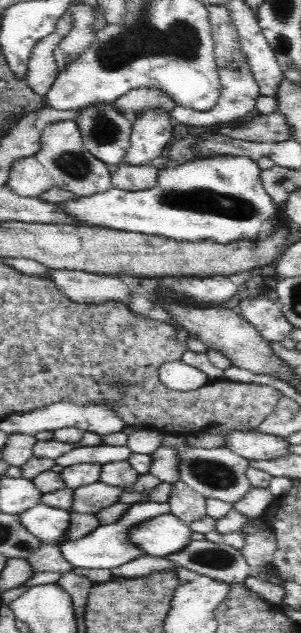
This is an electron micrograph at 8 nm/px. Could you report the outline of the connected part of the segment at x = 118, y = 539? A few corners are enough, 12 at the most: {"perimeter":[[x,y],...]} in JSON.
{"perimeter":[[129,504],[111,524],[59,544],[80,569],[112,569],[140,557],[129,529],[170,504]]}

